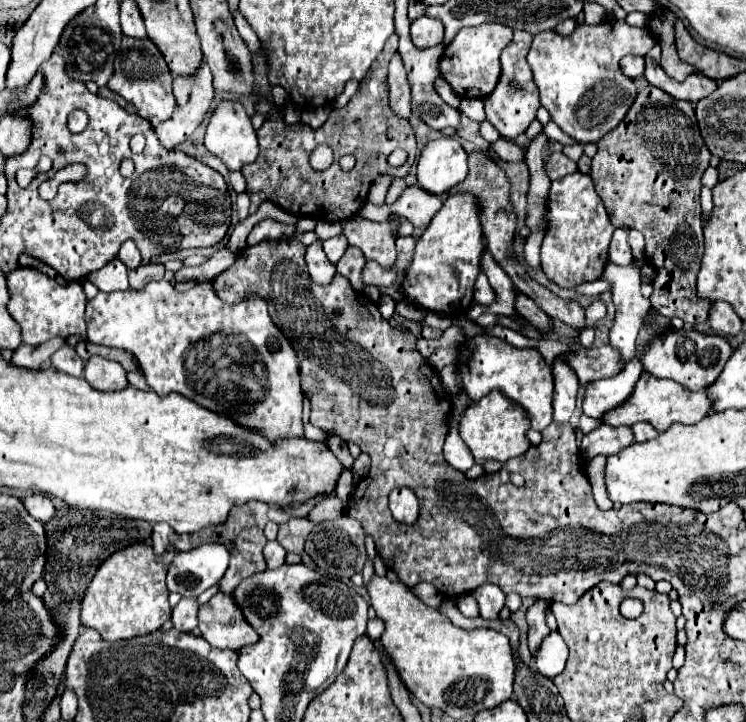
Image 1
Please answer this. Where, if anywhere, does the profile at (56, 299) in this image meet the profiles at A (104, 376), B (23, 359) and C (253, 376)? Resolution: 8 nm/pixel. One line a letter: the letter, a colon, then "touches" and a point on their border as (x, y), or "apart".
A: apart
B: touches (44, 342)
C: touches (84, 317)

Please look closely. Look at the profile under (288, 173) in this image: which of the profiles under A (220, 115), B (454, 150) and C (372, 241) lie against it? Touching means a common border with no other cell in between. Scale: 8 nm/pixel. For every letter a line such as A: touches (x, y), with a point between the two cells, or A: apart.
A: touches (257, 153)
B: touches (416, 157)
C: touches (350, 218)

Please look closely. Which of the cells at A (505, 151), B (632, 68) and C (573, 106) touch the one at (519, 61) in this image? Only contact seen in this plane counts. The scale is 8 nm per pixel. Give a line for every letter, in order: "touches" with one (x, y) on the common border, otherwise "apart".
A: touches (507, 138)
B: apart
C: touches (531, 71)

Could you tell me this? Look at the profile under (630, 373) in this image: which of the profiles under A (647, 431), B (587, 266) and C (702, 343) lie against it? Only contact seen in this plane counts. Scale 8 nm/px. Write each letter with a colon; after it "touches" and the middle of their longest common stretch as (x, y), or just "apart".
A: apart
B: apart
C: touches (640, 363)

